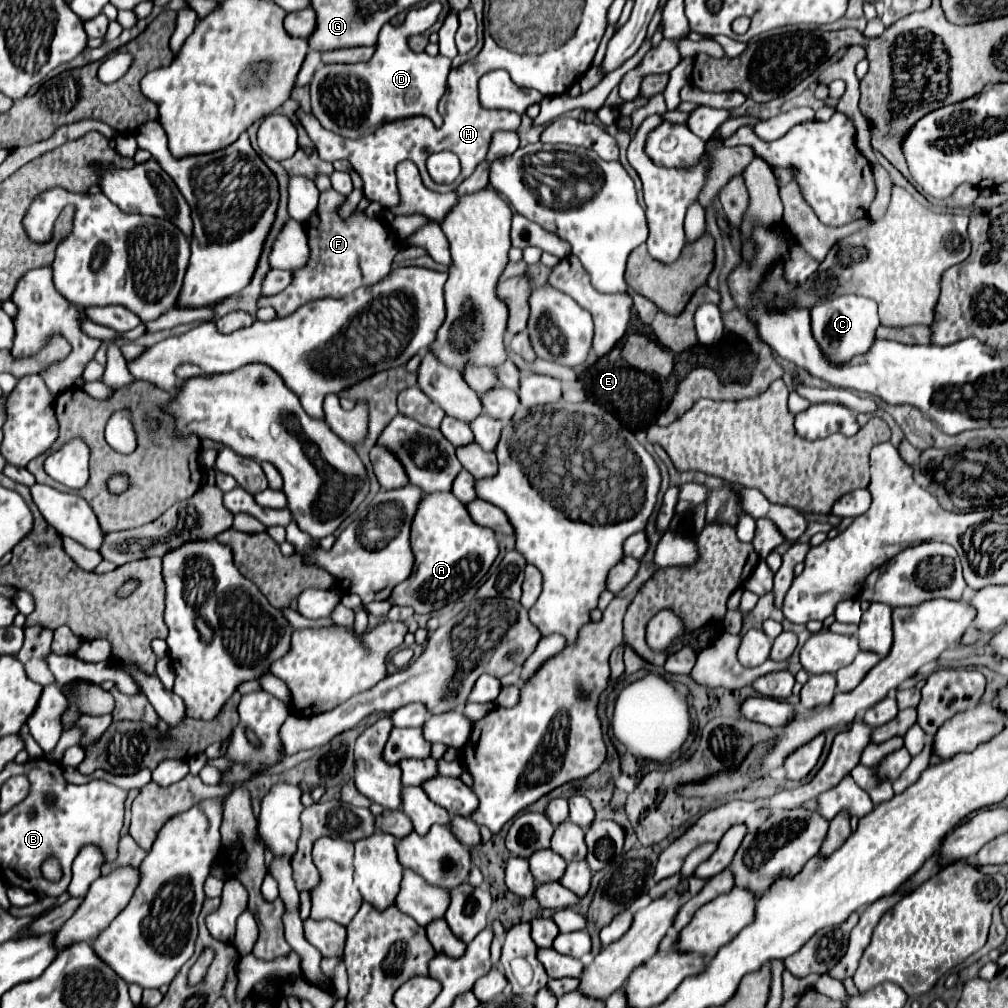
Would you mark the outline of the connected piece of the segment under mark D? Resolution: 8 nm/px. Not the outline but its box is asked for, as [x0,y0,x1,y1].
[310,3,450,139]

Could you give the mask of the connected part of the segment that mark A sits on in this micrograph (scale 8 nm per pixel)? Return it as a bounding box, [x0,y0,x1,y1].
[388,493,498,613]

